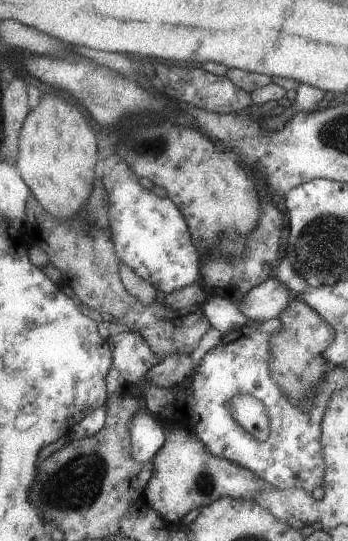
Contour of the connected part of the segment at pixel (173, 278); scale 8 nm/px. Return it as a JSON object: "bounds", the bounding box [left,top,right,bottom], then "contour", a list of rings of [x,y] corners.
{"bounds":[104,156,200,297],"contour":[[[108,156],[104,170],[106,170],[104,184],[108,188],[108,200],[112,200],[112,212],[108,214],[108,224],[111,227],[115,253],[119,256],[119,260],[132,269],[136,276],[155,287],[160,297],[192,284],[198,278],[200,270],[199,253],[191,240],[190,229],[187,227],[183,213],[175,204],[172,204],[170,199],[159,198],[139,184],[138,176],[124,162],[120,162],[118,156]]]}

